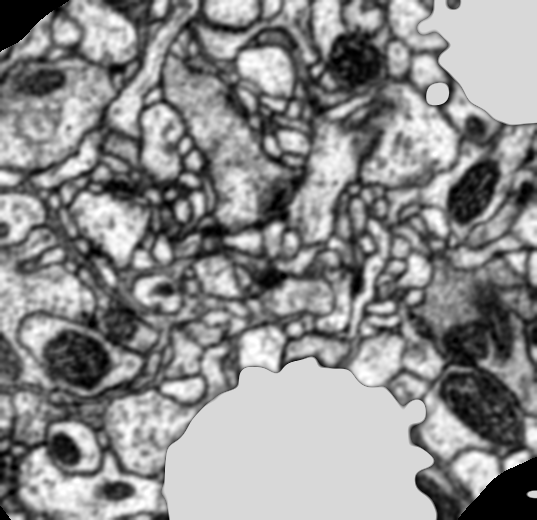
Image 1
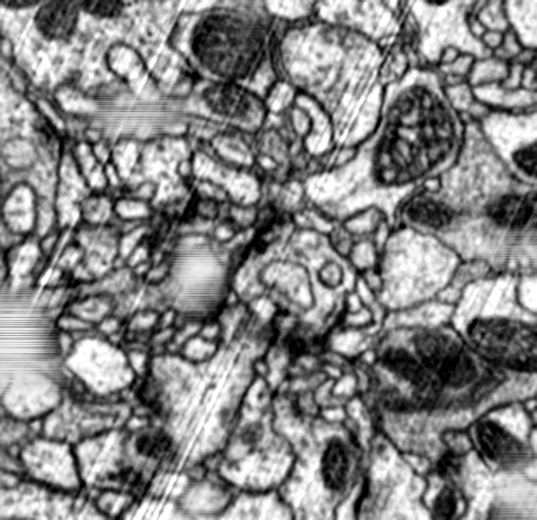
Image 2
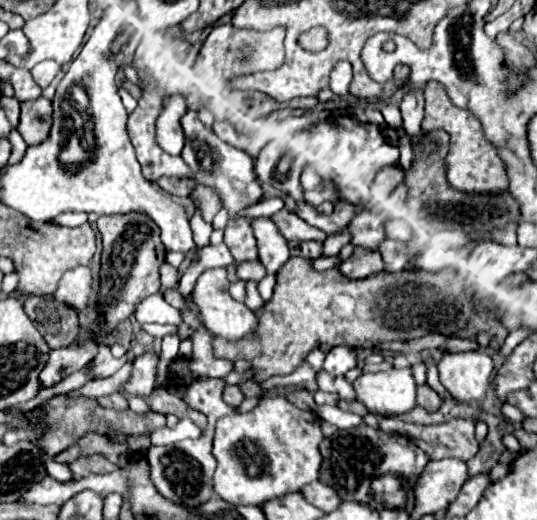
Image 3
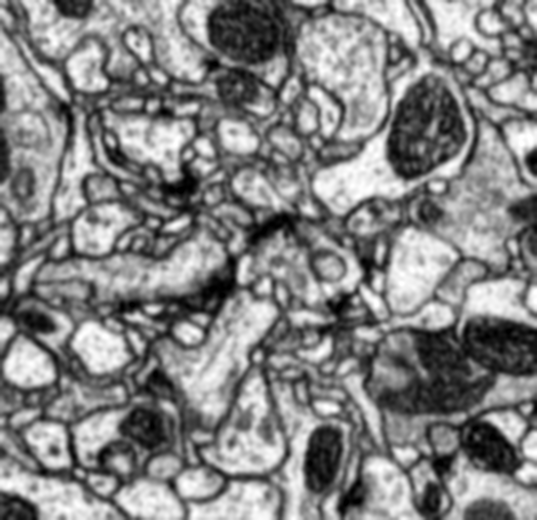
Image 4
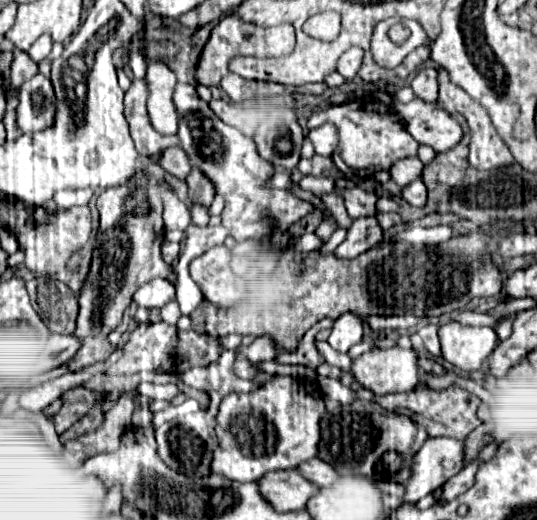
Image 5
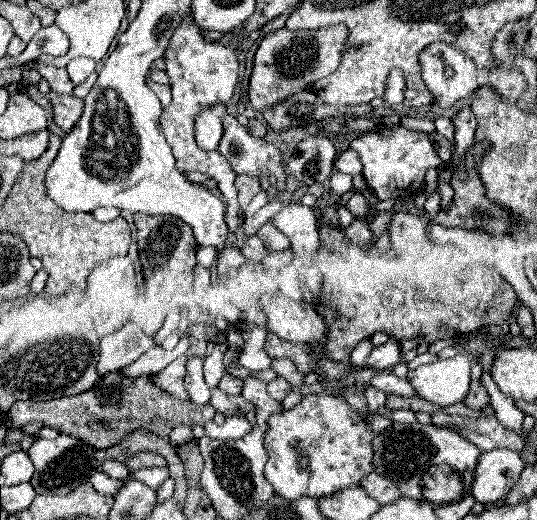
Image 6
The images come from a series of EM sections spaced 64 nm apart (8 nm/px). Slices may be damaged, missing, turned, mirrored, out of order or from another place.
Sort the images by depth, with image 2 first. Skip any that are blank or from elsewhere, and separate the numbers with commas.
2, 4, 1, 6, 3, 5

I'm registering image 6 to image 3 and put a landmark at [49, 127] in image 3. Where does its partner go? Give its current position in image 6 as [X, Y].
[83, 122]

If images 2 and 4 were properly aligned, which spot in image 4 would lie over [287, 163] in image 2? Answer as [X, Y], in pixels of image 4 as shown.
[293, 152]

